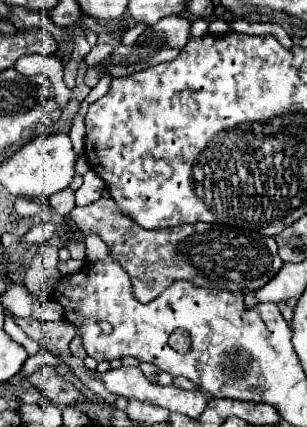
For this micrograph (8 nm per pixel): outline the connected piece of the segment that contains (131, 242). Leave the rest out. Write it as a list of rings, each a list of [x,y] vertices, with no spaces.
[[[100,198],[88,206],[74,206],[68,216],[84,236],[98,234],[106,242],[112,258],[116,258],[116,262],[120,262],[128,272],[134,298],[142,304],[152,302],[178,280],[242,294],[256,292],[270,282],[284,264],[278,256],[276,240],[270,236],[206,222],[164,230],[144,230],[136,226],[112,198]]]

